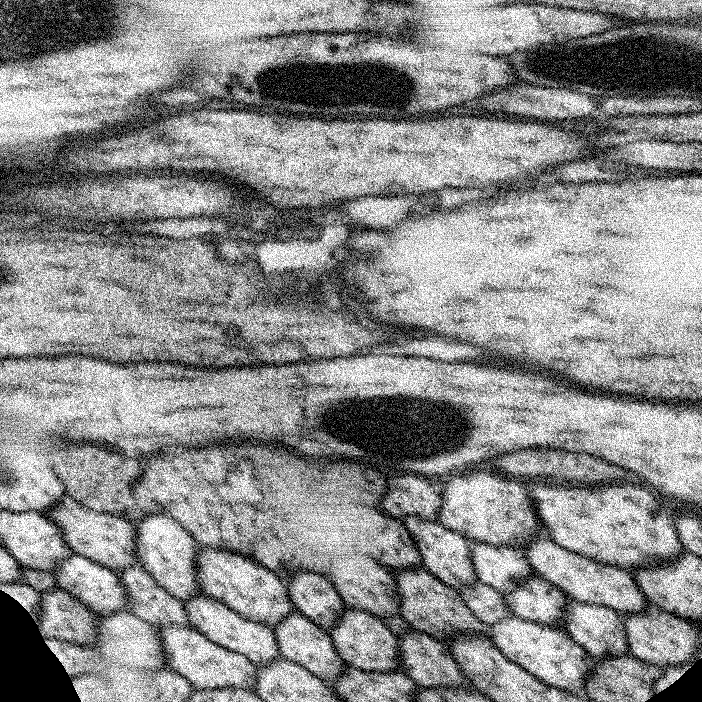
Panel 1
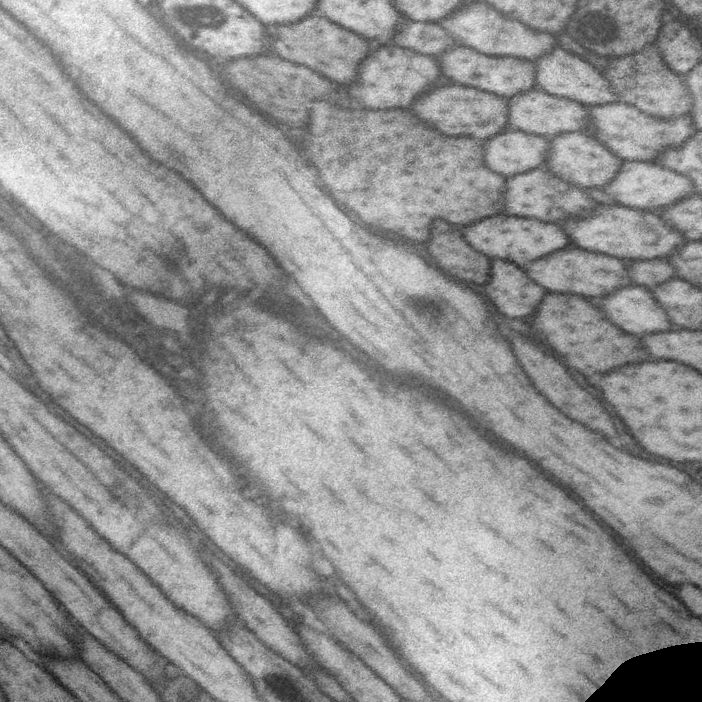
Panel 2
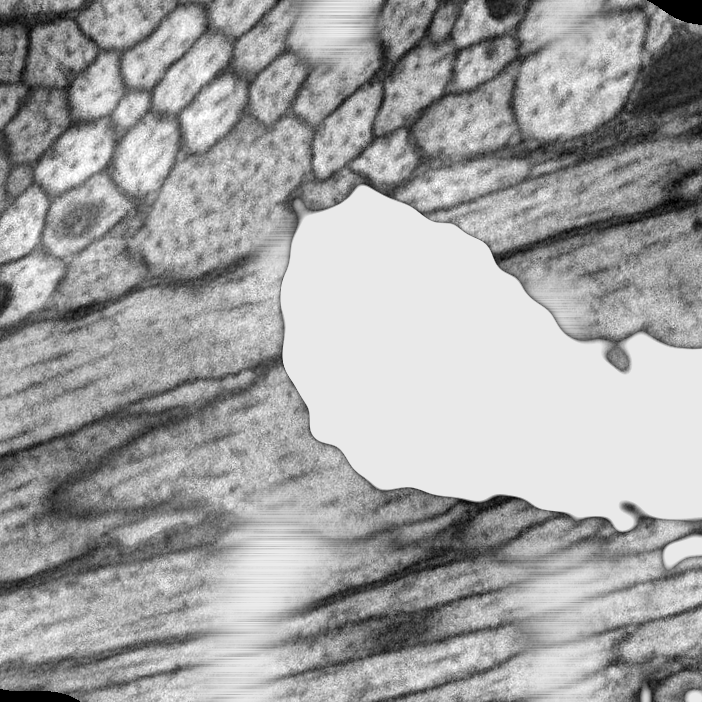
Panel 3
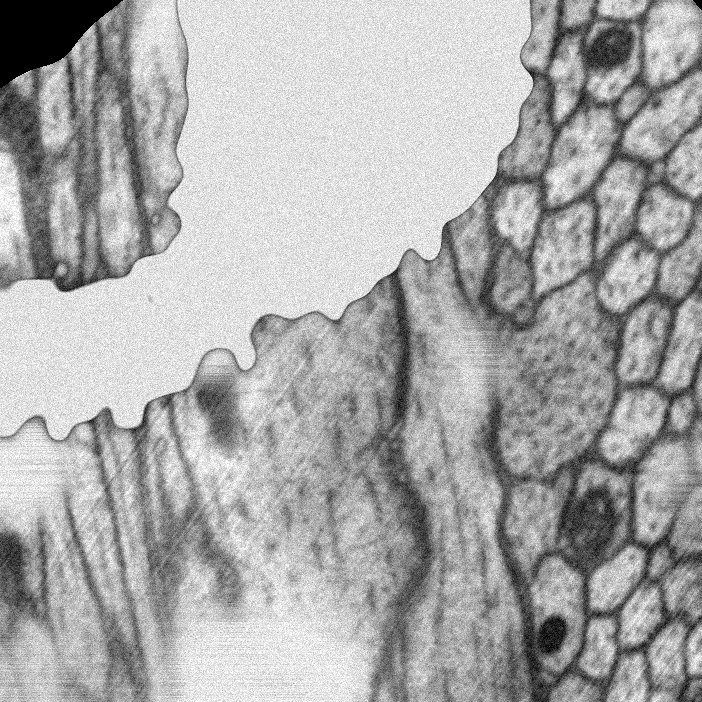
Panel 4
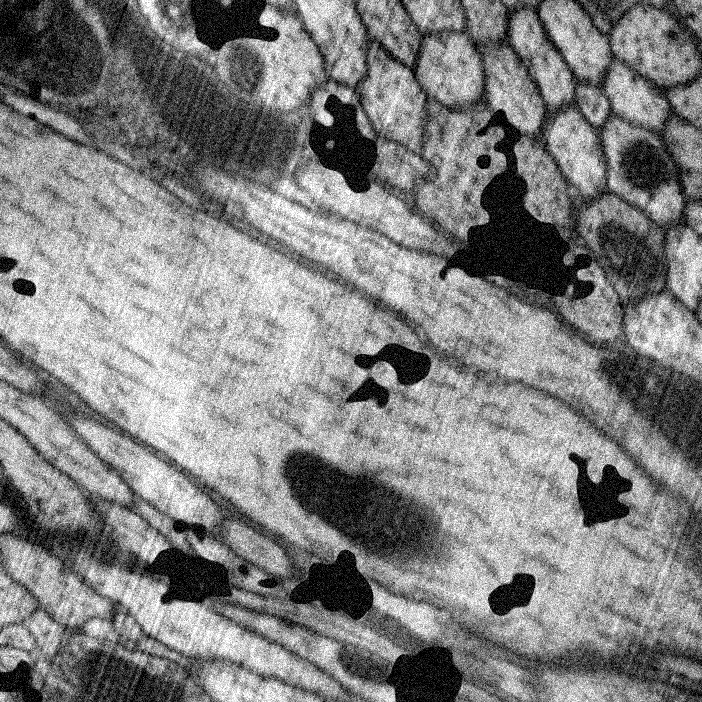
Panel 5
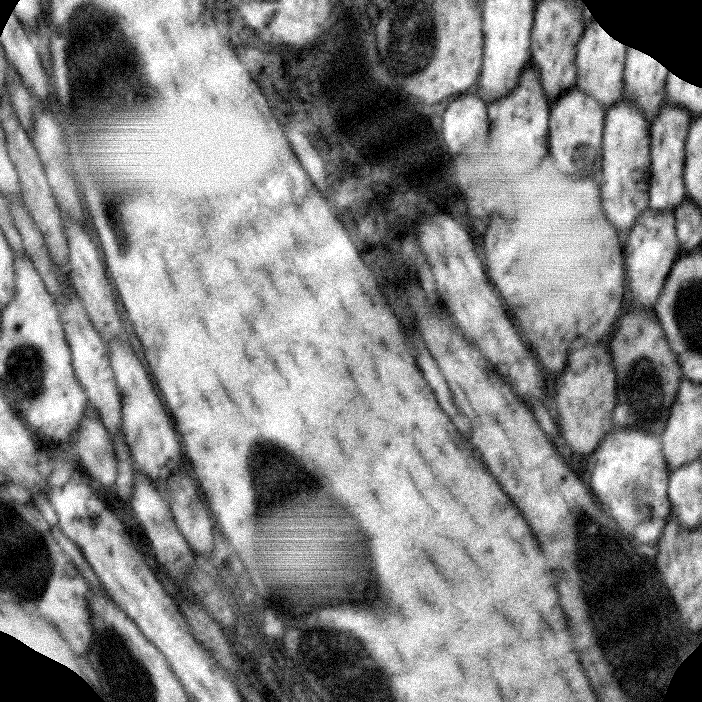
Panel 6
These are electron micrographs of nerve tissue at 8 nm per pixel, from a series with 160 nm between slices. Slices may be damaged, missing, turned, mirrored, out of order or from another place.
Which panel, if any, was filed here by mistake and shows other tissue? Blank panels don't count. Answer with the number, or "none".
none

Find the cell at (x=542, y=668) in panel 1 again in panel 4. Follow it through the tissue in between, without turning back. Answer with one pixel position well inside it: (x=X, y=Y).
(x=673, y=34)

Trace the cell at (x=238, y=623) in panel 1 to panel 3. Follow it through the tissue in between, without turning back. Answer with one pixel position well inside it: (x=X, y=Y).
(x=211, y=54)

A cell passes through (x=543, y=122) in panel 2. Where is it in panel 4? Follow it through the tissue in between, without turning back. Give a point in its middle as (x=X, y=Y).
(x=679, y=274)

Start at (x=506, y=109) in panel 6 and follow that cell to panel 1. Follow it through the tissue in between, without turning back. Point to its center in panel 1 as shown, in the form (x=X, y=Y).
(x=382, y=539)

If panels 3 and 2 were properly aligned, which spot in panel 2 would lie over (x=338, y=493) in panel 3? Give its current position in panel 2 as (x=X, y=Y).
(x=220, y=411)

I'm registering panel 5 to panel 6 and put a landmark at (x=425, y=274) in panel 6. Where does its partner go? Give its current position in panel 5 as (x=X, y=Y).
(x=375, y=247)

